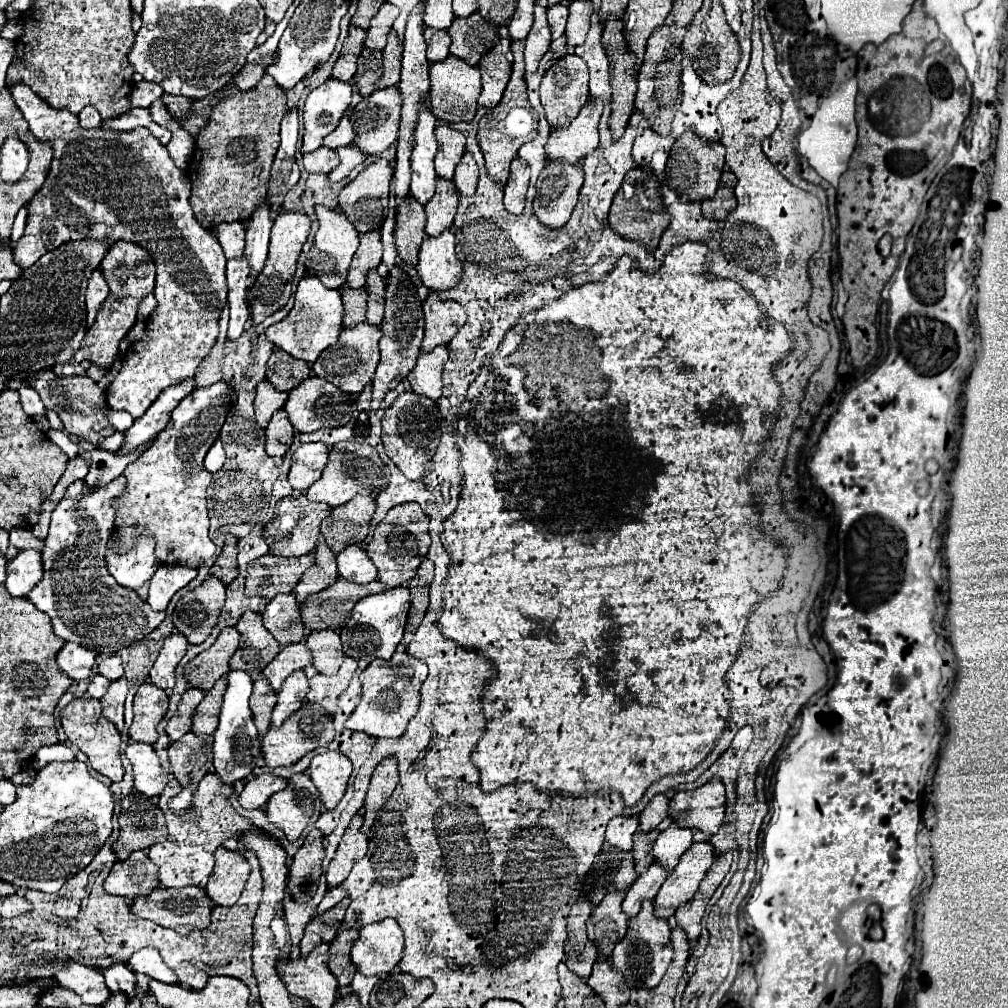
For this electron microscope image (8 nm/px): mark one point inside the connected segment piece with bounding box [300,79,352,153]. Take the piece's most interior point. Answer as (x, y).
(323, 109)

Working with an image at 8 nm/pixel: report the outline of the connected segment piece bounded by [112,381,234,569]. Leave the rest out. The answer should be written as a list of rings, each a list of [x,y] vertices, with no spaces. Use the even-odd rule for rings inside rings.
[[[218,381],[186,395],[172,411],[172,419],[154,439],[152,447],[124,469],[126,489],[114,499],[114,531],[112,541],[118,553],[126,553],[138,537],[154,537],[156,561],[160,565],[184,565],[198,569],[216,551],[208,537],[208,507],[206,489],[212,481],[202,465],[208,449],[216,441],[226,417],[228,403],[234,401],[234,391],[228,383]]]

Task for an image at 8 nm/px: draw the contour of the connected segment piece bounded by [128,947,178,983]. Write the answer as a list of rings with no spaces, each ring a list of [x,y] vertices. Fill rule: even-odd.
[[[152,947],[138,949],[138,953],[134,953],[130,957],[128,967],[134,973],[144,973],[156,981],[162,981],[162,983],[178,983],[178,977],[174,973],[170,973],[170,969],[164,965],[160,953]]]

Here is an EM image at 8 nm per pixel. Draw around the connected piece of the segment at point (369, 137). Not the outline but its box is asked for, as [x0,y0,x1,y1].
[350,87,402,155]

